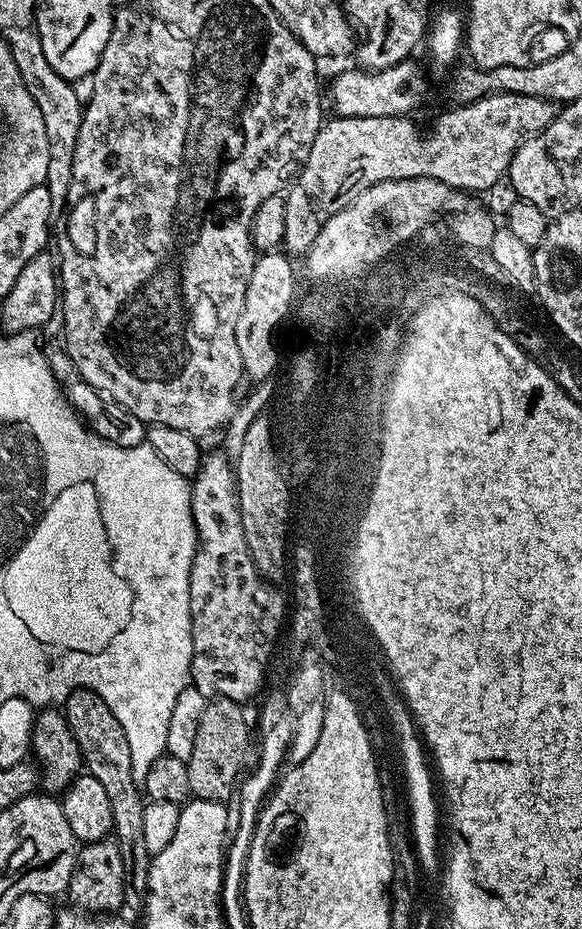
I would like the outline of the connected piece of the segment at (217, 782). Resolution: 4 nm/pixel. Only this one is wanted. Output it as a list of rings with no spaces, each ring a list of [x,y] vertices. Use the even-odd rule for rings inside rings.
[[[209,699],[202,710],[202,719],[198,722],[198,735],[194,738],[194,754],[188,759],[188,773],[190,774],[190,793],[198,800],[227,801],[227,796],[233,795],[238,781],[241,779],[240,767],[244,764],[244,755],[248,752],[248,720],[239,703],[235,700]]]

